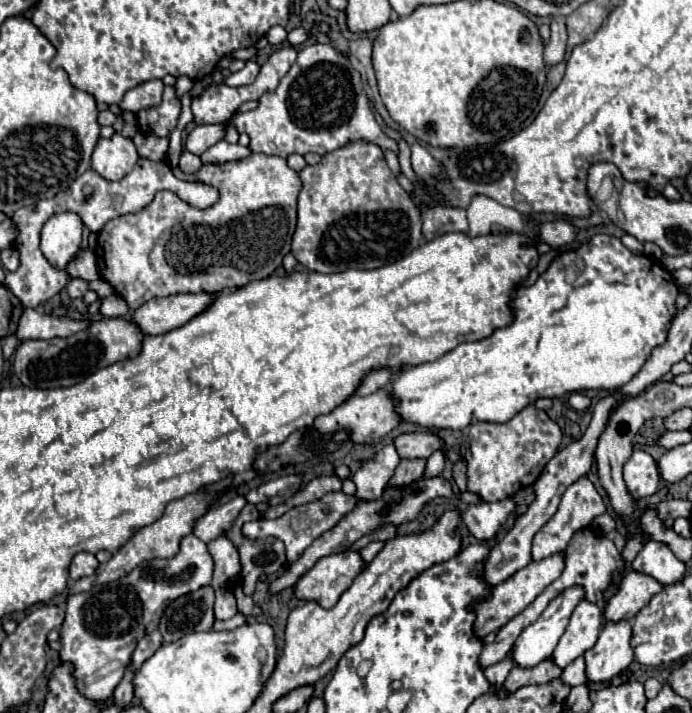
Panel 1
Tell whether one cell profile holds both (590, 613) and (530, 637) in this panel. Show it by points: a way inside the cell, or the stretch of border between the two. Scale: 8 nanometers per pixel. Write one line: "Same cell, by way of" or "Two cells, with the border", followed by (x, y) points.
Two cells, with the border (550, 659), (553, 650), (557, 647), (561, 636), (563, 636), (567, 629), (567, 624), (573, 610), (584, 599)

